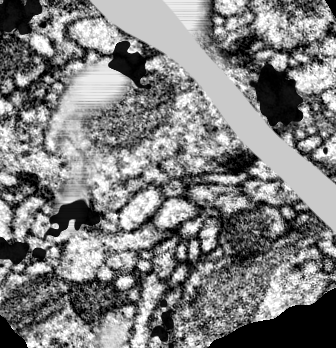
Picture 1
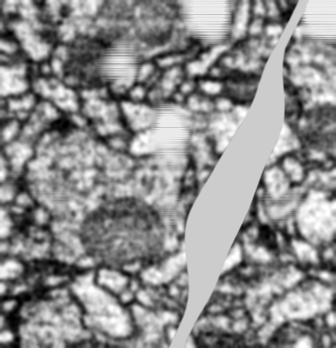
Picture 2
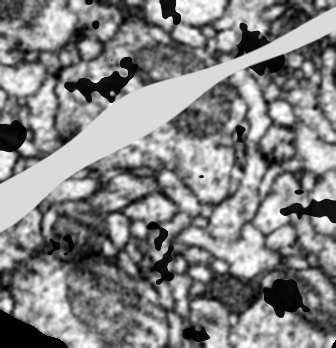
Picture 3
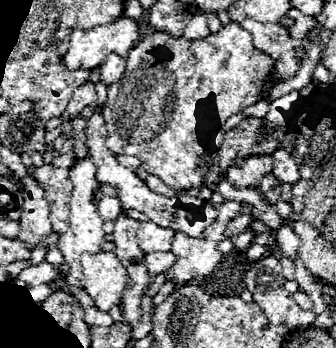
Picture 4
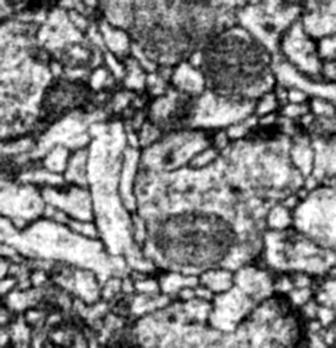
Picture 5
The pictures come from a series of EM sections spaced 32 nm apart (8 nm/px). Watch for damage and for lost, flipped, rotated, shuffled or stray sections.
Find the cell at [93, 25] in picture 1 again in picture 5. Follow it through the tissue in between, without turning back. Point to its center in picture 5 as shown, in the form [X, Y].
[228, 310]

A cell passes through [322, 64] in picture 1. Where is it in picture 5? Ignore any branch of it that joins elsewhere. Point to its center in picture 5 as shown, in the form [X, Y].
[331, 152]

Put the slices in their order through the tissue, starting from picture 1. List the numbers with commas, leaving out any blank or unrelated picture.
1, 2, 3, 4, 5

